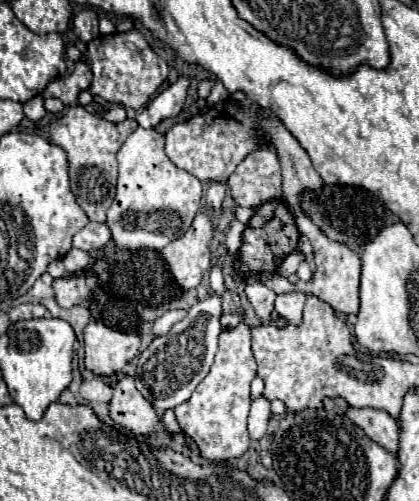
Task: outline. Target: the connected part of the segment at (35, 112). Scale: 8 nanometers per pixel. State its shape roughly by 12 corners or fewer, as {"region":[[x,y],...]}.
{"region":[[43,96],[23,104],[25,116],[33,122],[45,116]]}

